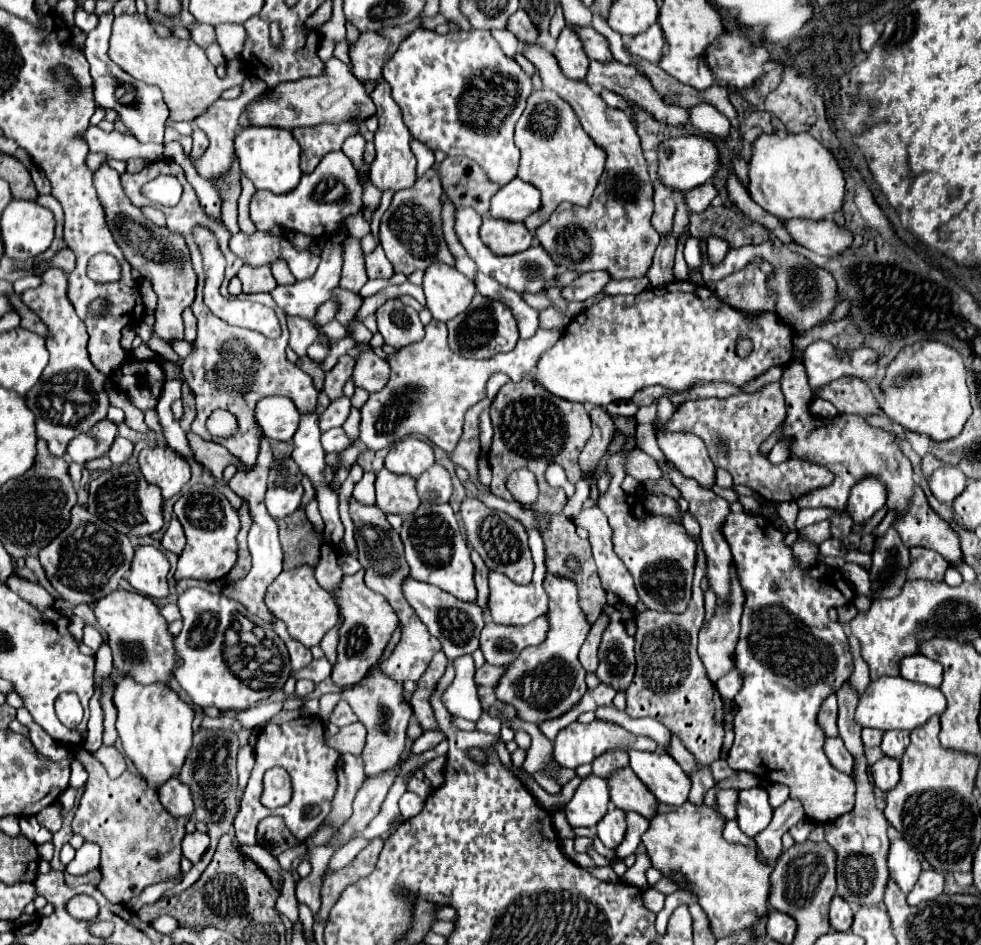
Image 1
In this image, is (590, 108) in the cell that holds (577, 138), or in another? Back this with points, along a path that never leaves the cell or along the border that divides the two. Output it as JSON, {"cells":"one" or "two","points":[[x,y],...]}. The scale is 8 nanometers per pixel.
{"cells":"two","points":[[595,190],[604,173],[605,152],[602,148],[596,146],[593,138],[586,134],[572,106],[559,94],[544,87]]}

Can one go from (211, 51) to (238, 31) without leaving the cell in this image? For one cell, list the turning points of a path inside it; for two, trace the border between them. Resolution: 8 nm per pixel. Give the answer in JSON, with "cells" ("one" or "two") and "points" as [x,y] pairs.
{"cells":"two","points":[[217,42],[229,63]]}

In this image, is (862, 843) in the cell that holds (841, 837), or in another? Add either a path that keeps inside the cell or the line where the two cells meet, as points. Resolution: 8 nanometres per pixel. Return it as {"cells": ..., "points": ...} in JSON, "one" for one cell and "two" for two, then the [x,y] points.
{"cells":"one","points":[[849,846]]}

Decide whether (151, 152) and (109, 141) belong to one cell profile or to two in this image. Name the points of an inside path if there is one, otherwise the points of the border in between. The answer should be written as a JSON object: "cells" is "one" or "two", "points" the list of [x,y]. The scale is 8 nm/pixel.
{"cells":"one","points":[[130,148]]}

